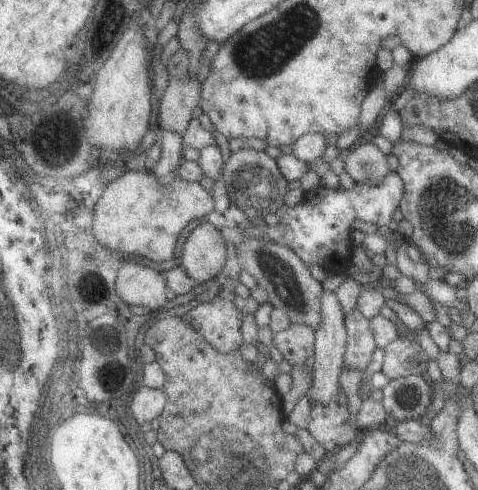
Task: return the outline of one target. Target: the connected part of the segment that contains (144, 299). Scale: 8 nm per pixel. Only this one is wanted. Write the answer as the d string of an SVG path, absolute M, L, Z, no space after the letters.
M133 261L126 262L116 272L114 284L117 296L129 306L155 310L167 300L164 273Z

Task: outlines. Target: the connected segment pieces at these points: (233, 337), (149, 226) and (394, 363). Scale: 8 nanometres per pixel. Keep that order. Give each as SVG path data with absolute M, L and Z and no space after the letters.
M213 297L194 304L181 318L216 351L230 353L238 350L242 343L239 327L244 316L233 306L232 301Z
M129 169L108 182L95 202L93 236L109 250L163 262L173 256L179 231L193 218L202 220L213 210L212 206L211 191L203 189L198 181L189 182L176 176L168 185L161 186L150 170Z
M397 338L384 346L381 372L390 380L424 372L427 354L415 340Z

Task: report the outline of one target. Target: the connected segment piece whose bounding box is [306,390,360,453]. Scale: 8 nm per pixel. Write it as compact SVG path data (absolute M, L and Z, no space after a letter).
M338 390L336 397L327 405L311 404L306 431L327 453L354 442L360 433L350 419L347 401L346 394Z

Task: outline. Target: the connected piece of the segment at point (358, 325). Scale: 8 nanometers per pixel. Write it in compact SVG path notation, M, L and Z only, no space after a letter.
M354 308L344 316L344 329L346 345L342 364L347 369L364 370L376 348L368 327L368 319Z

